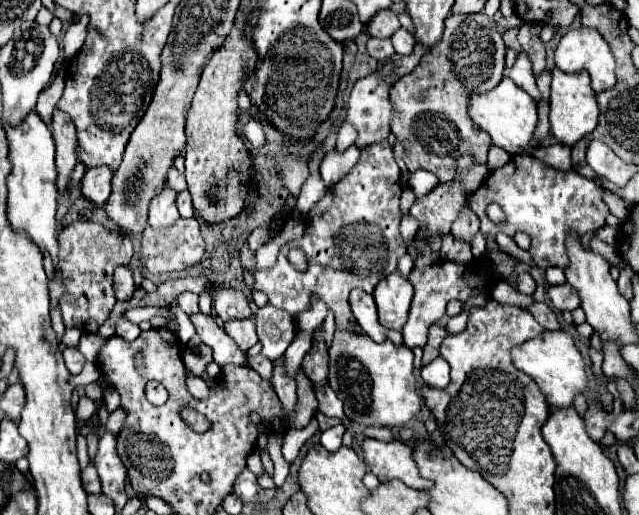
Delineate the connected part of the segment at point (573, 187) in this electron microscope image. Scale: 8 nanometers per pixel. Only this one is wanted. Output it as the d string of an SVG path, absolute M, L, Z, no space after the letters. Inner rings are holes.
M515 156L505 166L489 174L483 186L471 194L467 206L479 216L483 236L497 236L499 232L513 236L517 230L521 230L531 236L529 252L533 254L533 258L537 258L539 268L565 268L569 264L565 246L567 238L575 234L581 240L587 232L595 232L605 226L609 208L603 200L603 192L605 190L595 180L585 178L575 170L563 172L537 160L535 156ZM491 202L499 202L499 206L503 208L507 216L505 224L495 226L487 218L485 208Z

